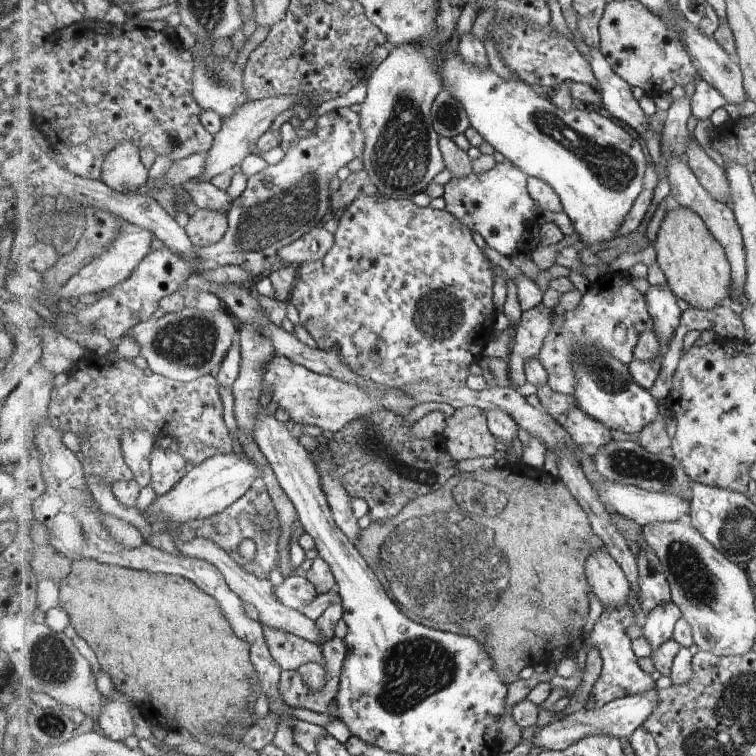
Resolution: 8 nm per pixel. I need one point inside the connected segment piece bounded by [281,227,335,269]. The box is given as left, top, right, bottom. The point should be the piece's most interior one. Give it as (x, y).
(312, 247)

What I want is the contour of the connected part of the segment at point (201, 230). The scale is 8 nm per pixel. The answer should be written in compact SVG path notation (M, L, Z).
M196 209L185 227L194 246L203 248L217 244L225 236L230 224L225 212Z

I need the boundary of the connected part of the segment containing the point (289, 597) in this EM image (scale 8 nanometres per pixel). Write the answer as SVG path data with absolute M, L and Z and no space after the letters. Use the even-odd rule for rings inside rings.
M297 574L286 578L275 590L278 600L295 610L305 610L318 594L317 587L306 576Z

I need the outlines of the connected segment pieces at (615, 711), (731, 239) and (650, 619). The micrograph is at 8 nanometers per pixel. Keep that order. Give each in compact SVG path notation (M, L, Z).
M655 688L645 694L615 699L609 704L596 709L584 707L548 726L538 728L537 734L534 736L534 746L542 746L543 750L563 750L583 740L585 737L593 735L609 735L620 740L629 738L639 727L643 726L645 720L655 710L657 703L658 690Z
M675 157L674 159L671 158L669 162L668 180L671 186L671 196L675 198L679 206L689 207L698 212L699 216L702 216L707 223L710 231L715 235L715 238L726 248L732 266L733 280L731 281L731 287L735 287L737 295L743 295L748 277L746 246L734 209L717 202L717 199L699 182L698 176L687 166L685 158Z
M663 604L647 616L642 631L644 638L650 644L650 656L653 656L656 650L668 640L674 638L674 628L681 617L682 612L675 604Z

